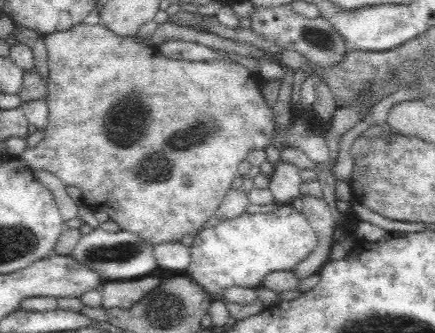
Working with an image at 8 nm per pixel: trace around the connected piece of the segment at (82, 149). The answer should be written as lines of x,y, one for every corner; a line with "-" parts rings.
85,21
72,26
69,30
52,32
44,35
44,39
47,49
48,79
43,79
37,71
24,73
23,88
18,95
22,102
45,99
49,109
48,123
43,130
42,140
35,147
27,147
19,156
21,161
25,161
25,165
29,166
29,169
33,172
35,170
40,172
45,170
59,178
59,181
63,182
65,186
79,188
83,193
83,204
89,209
95,212
102,208
113,219
113,222
119,225
119,228
137,234
152,245
180,241
185,236
195,235
202,231
205,223
215,214
215,210
232,190
231,183
238,176
239,164
247,159
249,152
255,149
264,149
271,141
280,144
281,148
288,146
300,148
314,163
325,164
330,161
329,148
325,139
319,133
318,128
305,118
299,118
294,114
286,129
280,135
274,136
275,121
273,120
272,108
265,103
263,95
261,95
261,88
257,88
257,85
261,82
261,76
257,72
249,71
237,62
225,60
217,60
217,62
214,60
205,62
169,60
156,48
151,48
149,45
143,46
143,43
139,43
135,36
119,36
97,21

